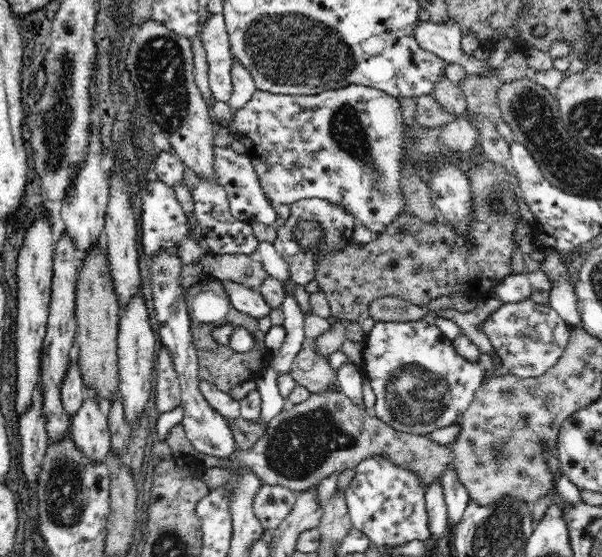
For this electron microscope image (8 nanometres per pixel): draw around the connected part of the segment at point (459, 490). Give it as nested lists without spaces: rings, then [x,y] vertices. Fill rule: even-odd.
[[[450,466],[445,468],[440,482],[442,483],[445,504],[447,505],[448,526],[453,530],[456,524],[459,524],[471,496],[459,480],[457,473]]]

